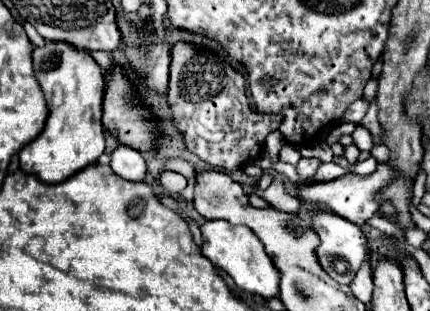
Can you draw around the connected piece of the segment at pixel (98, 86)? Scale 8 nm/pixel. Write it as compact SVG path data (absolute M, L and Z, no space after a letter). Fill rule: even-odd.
M47 42L45 46L33 48L33 72L47 102L50 102L49 116L43 132L19 152L19 162L23 172L37 176L41 182L59 184L95 162L105 150L101 124L105 76L89 52L65 42ZM55 84L61 84L63 90L56 87L53 93Z

